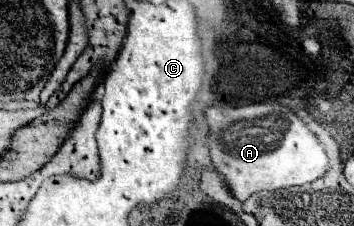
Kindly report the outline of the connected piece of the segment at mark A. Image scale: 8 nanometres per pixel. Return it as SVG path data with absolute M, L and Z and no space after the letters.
M277 102L247 106L209 106L203 110L209 126L207 144L213 166L237 200L261 190L279 190L317 180L327 170L327 154L313 132Z

